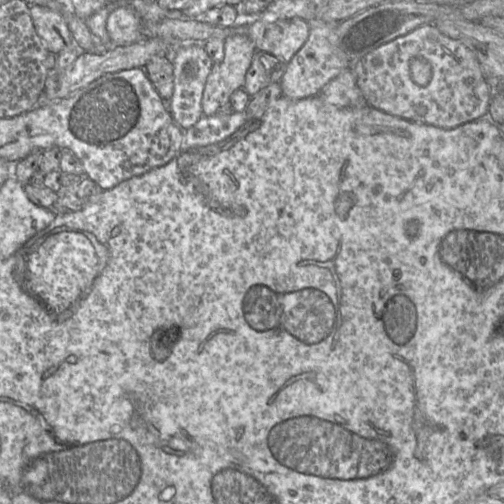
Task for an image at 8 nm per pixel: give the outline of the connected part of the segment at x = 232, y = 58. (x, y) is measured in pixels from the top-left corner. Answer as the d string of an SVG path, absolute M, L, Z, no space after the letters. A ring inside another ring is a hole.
M234 33L224 40L223 59L213 63L203 90L203 115L215 114L235 90L243 88L255 52L253 42L246 34Z

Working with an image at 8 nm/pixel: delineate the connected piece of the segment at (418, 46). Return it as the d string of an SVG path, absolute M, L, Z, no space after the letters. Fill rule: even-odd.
M434 24L421 25L406 35L375 48L353 62L351 68L367 104L393 116L443 128L454 128L488 117L486 115L491 94L477 57L465 44L444 35ZM414 57L423 57L431 64L432 78L426 86L420 86L412 80L410 60Z

